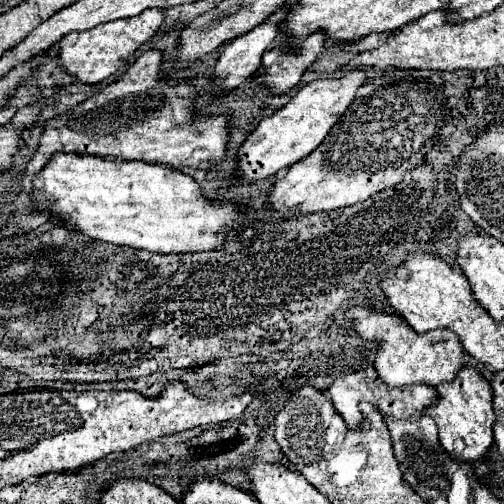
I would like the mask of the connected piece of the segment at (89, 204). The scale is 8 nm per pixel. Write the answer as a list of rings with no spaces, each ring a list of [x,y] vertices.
[[[84,154],[52,156],[52,160],[48,160],[48,166],[34,178],[32,206],[36,210],[44,210],[46,206],[50,206],[52,218],[64,220],[88,238],[160,254],[220,250],[226,244],[224,236],[228,232],[228,226],[242,216],[242,202],[220,202],[204,196],[200,184],[180,170],[148,162],[104,160]]]

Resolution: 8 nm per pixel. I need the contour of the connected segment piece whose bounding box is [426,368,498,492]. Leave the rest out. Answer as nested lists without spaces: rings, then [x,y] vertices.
[[[462,368],[460,376],[456,376],[456,384],[440,384],[438,388],[440,402],[434,408],[428,408],[428,416],[438,426],[438,440],[440,446],[450,454],[456,462],[466,462],[472,466],[474,478],[478,482],[486,482],[492,492],[498,492],[496,486],[488,484],[488,478],[494,476],[492,466],[488,462],[488,452],[494,444],[492,424],[494,424],[494,410],[492,410],[492,386],[486,378],[482,378],[472,368]]]

